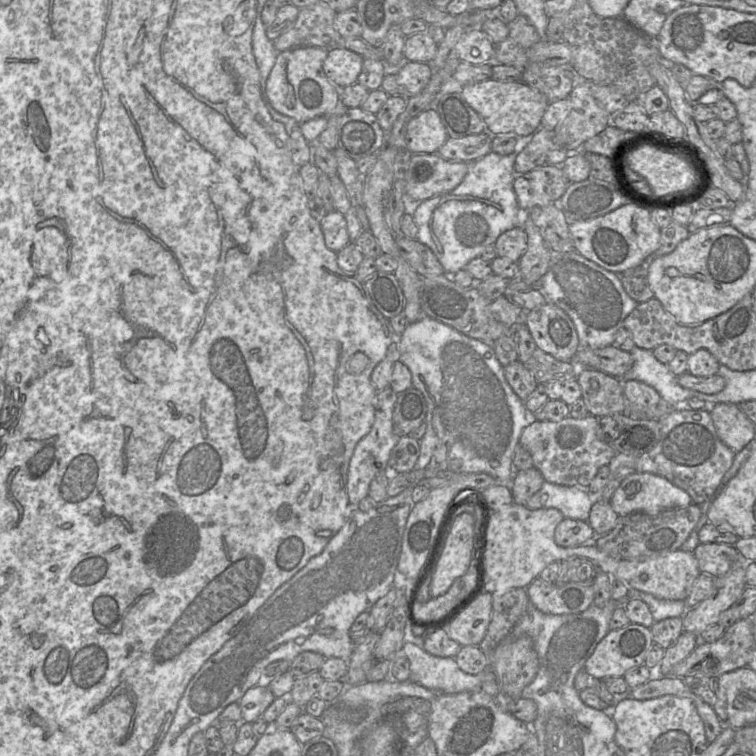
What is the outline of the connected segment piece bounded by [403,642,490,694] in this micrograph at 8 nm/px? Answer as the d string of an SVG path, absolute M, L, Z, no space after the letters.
M404 642L403 652L410 664L410 677L408 681L419 684L435 694L457 694L466 691L479 691L482 682L487 679L485 671L490 667L489 664L482 672L470 675L459 668L455 658L434 656L411 642Z

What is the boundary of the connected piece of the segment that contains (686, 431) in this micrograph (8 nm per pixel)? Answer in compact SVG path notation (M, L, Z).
M672 407L659 419L660 439L649 451L637 457L636 472L652 473L666 478L686 491L692 503L700 505L714 494L736 455L718 437L709 408L692 410Z

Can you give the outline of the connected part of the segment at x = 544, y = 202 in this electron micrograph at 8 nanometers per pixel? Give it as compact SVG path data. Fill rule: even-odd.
M546 164L524 174L516 175L513 187L519 208L530 211L535 206L547 206L557 202L564 194L569 183L561 166Z

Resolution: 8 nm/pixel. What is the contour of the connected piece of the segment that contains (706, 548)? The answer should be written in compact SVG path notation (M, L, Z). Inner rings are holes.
M699 543L693 553L700 572L714 578L728 573L743 560L736 547L729 544Z

